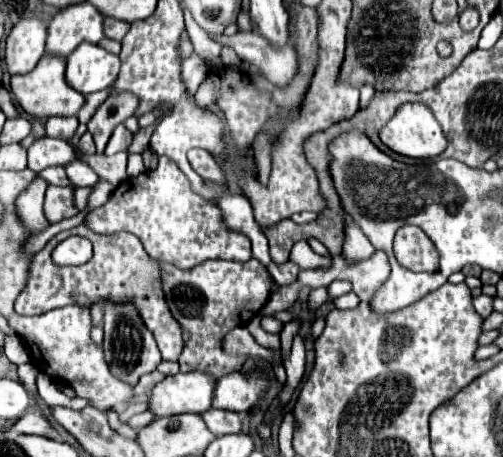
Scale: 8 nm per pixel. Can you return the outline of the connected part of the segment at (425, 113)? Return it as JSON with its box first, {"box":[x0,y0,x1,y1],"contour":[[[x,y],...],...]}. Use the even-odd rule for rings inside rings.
{"box":[380,103,446,159],"contour":[[[404,103],[380,133],[384,145],[398,155],[428,159],[446,149],[446,137],[432,111],[422,103]]]}

